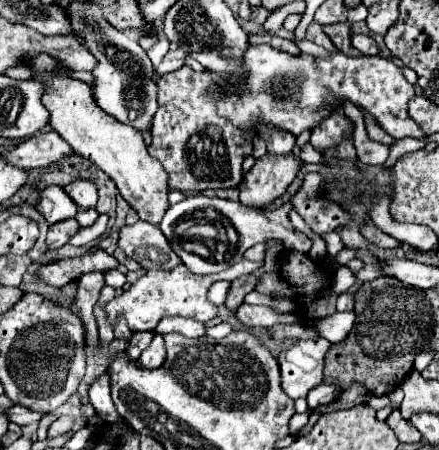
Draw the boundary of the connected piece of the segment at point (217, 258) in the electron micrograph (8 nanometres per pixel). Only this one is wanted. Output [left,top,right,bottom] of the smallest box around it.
[160,194,312,274]

